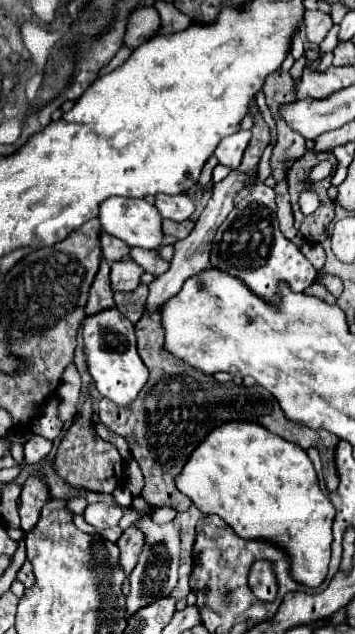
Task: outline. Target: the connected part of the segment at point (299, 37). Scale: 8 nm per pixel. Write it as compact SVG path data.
M297 27L297 31L293 33L293 45L291 45L291 53L295 59L299 59L305 51L305 43L303 43L303 27Z

